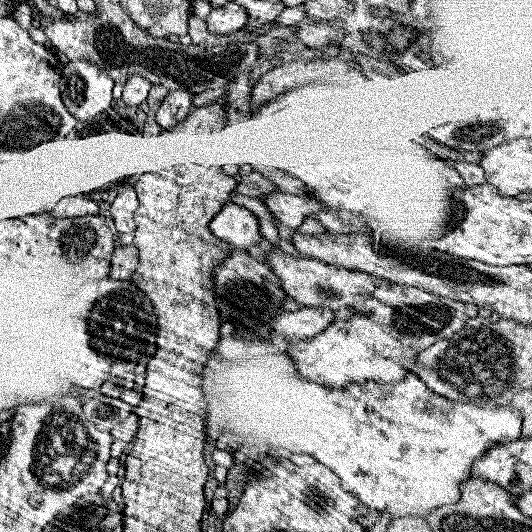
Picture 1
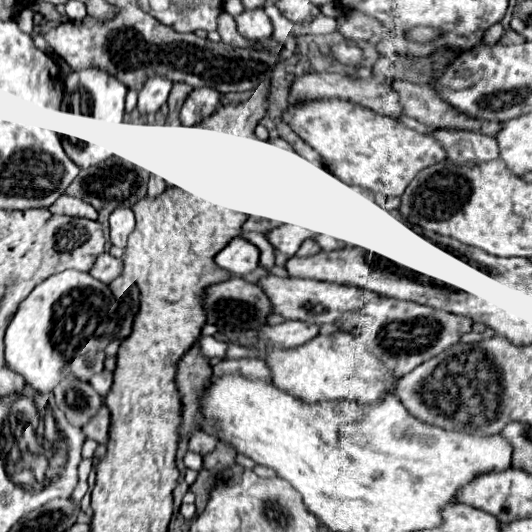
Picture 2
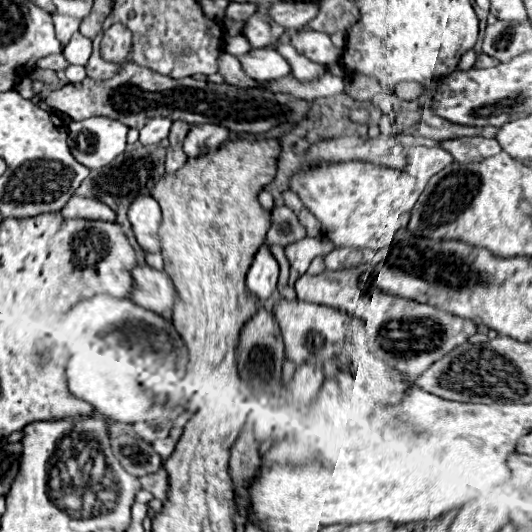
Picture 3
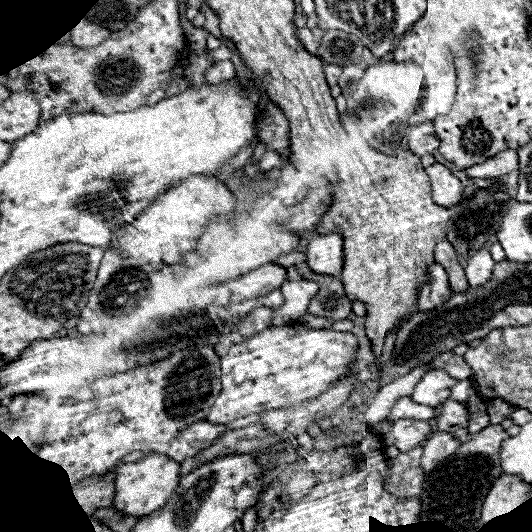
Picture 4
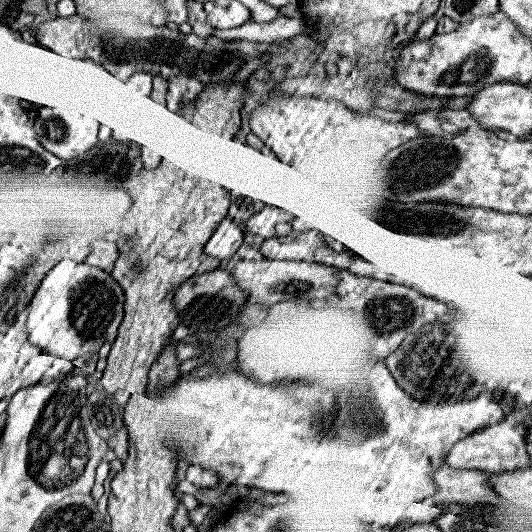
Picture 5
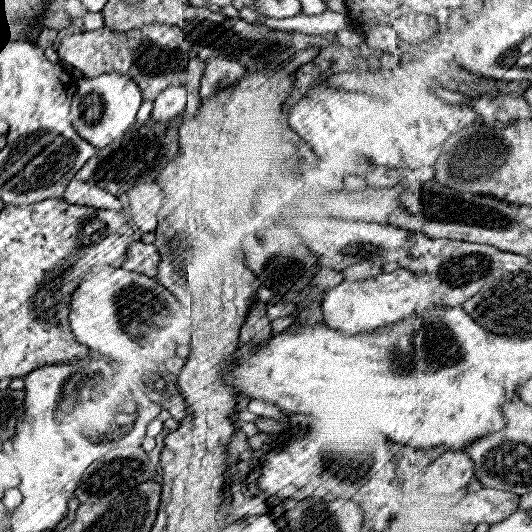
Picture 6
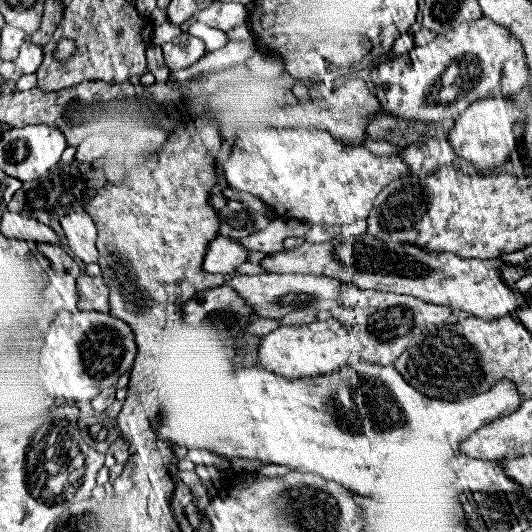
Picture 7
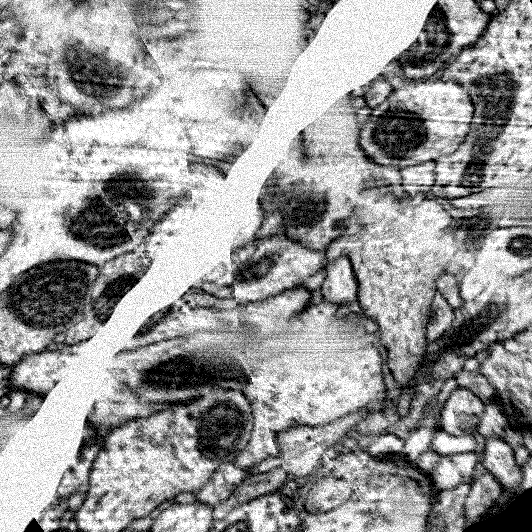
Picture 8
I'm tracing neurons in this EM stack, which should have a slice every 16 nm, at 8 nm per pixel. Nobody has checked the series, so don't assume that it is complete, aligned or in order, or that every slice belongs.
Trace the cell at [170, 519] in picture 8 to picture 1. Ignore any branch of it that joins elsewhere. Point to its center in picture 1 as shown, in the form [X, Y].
[521, 167]

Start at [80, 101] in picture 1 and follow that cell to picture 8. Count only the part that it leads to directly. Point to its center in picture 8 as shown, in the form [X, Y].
[510, 250]

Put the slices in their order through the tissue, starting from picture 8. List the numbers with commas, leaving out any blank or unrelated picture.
8, 7, 6, 5, 4, 3, 2, 1

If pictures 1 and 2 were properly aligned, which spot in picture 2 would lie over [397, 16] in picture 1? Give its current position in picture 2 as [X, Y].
[441, 35]

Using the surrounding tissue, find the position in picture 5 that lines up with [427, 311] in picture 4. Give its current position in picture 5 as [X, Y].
[196, 79]

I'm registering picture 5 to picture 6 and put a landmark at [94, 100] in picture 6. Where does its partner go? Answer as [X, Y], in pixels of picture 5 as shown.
[55, 123]

